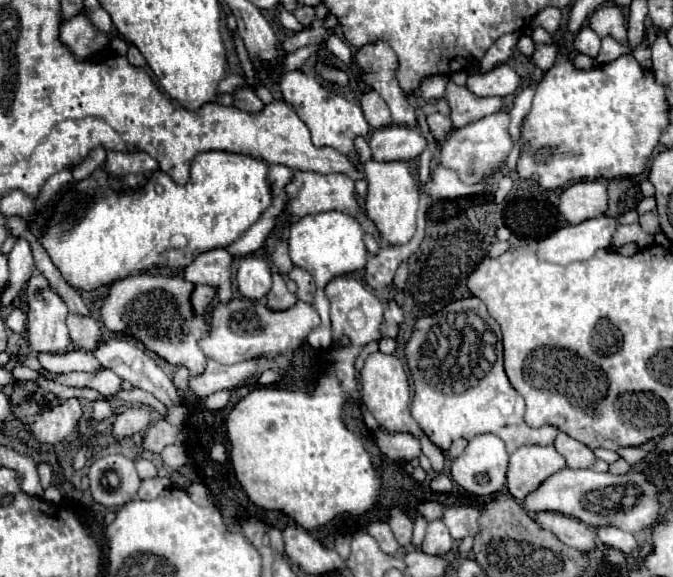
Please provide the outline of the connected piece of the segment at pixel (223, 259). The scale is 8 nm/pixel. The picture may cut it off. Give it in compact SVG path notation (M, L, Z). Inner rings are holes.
M213 248L207 252L201 252L191 260L189 266L183 268L185 280L193 282L195 286L205 284L217 290L217 300L231 300L231 266L233 256L227 248Z

